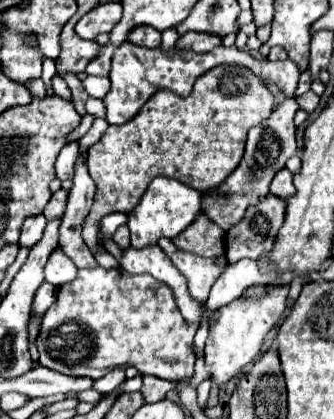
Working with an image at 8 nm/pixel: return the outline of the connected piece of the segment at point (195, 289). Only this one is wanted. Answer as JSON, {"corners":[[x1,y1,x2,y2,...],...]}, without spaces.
{"corners":[[161,238,158,246,169,255,169,259,175,261,175,267,179,267,179,271,187,277,191,295,195,299,205,301,209,297,211,285,223,273,223,267,217,267,213,259,203,259,203,257,189,255,189,253,175,249,175,245,167,238]]}

